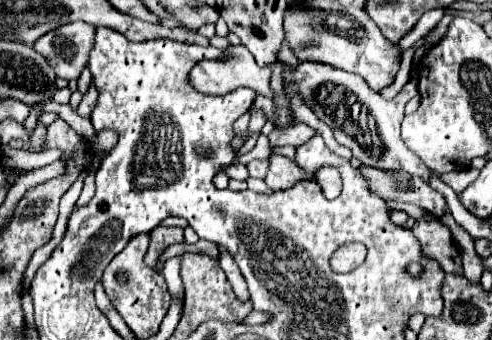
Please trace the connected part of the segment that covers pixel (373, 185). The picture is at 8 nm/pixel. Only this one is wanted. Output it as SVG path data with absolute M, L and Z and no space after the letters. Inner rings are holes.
M357 168L361 176L365 176L371 192L375 192L383 200L397 200L415 204L435 216L445 212L445 198L435 192L425 180L419 176L405 176L405 172L383 172L381 168Z

